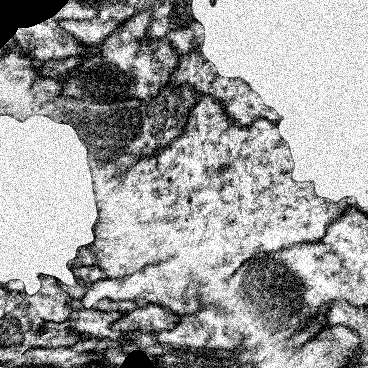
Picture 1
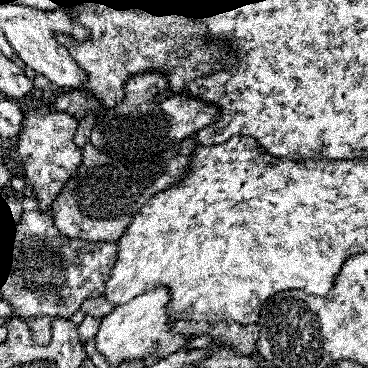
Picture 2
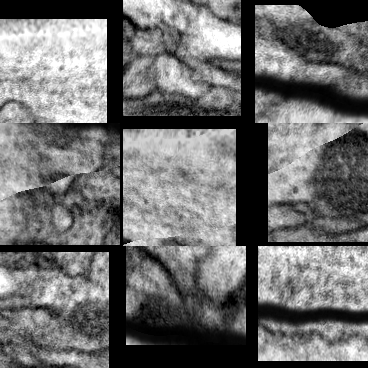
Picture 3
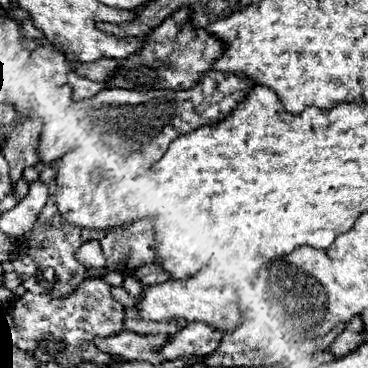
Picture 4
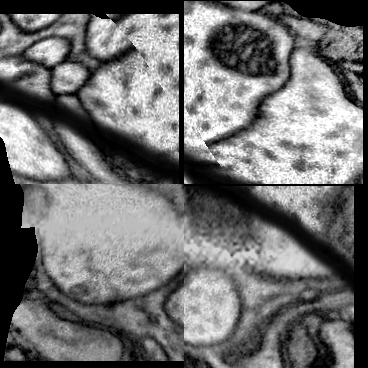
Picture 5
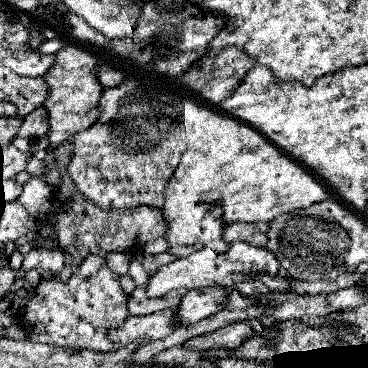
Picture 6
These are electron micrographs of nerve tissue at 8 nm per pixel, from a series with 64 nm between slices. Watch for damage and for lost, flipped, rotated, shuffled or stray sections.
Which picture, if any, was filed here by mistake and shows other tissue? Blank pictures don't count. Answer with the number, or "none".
5

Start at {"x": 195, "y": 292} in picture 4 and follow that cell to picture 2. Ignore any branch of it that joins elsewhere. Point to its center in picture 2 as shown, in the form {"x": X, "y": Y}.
{"x": 134, "y": 330}

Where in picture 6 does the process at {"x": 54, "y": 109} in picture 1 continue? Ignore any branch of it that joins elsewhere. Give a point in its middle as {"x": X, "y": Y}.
{"x": 146, "y": 124}

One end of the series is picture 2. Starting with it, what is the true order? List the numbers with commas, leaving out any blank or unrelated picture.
2, 3, 1, 4, 6

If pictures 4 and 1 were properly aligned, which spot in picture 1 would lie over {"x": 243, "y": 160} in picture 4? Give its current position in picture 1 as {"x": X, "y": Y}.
{"x": 203, "y": 177}

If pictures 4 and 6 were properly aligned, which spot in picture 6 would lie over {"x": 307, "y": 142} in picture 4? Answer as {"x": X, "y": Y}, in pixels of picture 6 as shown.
{"x": 294, "y": 114}

